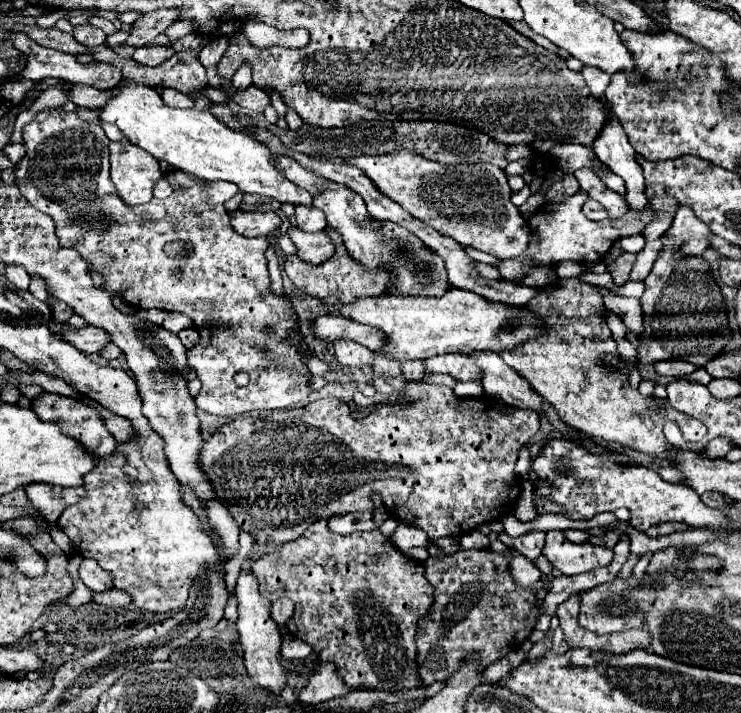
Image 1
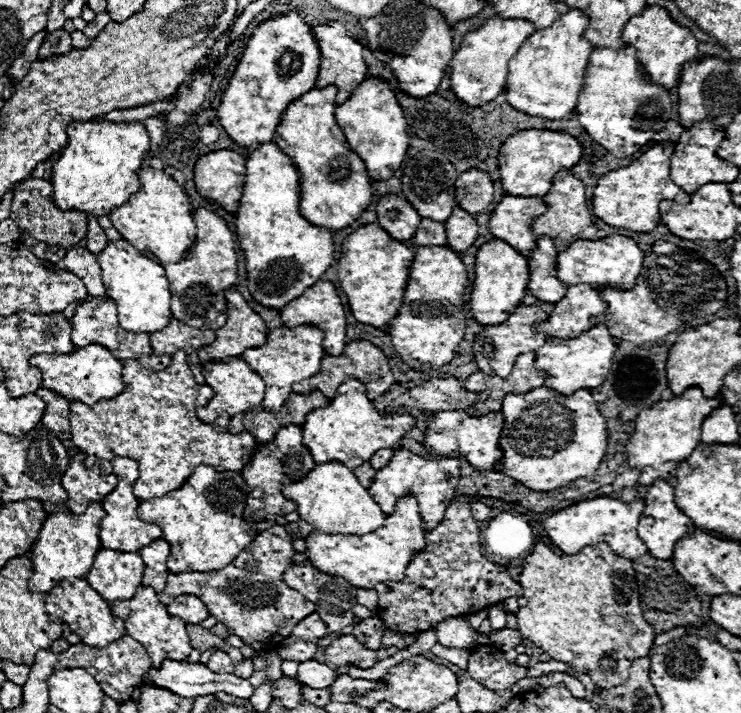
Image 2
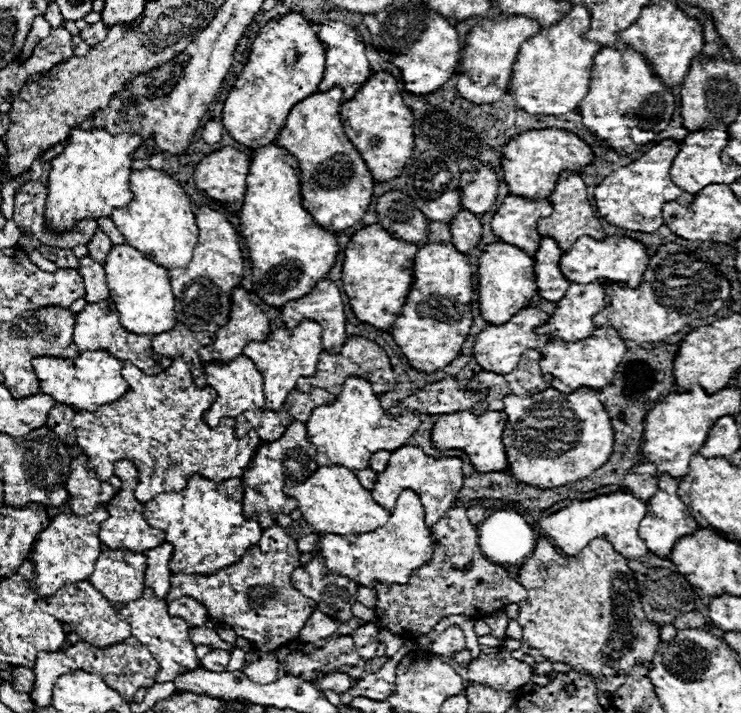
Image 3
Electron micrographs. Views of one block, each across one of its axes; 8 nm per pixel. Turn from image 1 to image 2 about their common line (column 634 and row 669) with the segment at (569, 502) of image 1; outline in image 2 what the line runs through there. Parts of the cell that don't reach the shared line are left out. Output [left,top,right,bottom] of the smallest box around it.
[466,646,528,692]

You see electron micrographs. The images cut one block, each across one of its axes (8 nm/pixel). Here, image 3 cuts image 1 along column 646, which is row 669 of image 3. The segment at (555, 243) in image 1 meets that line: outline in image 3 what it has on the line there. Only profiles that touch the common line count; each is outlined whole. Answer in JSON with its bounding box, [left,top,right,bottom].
[200,650,230,672]

